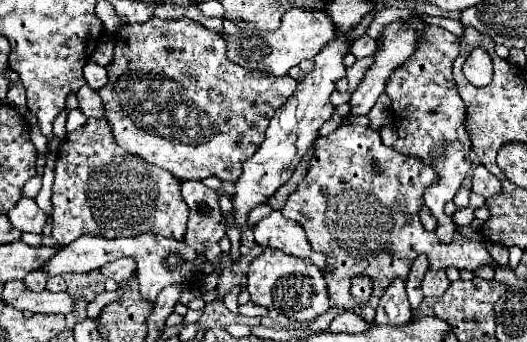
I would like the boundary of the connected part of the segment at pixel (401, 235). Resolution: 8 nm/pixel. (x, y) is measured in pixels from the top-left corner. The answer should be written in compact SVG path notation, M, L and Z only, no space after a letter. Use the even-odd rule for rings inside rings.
M354 124L340 126L332 134L316 138L312 142L312 152L304 180L288 196L280 212L304 228L316 252L326 254L328 266L324 278L336 306L356 312L364 316L366 322L374 324L380 296L394 278L406 280L414 258L420 254L428 256L430 270L452 266L474 272L480 266L490 266L494 270L500 266L488 254L480 234L468 240L456 232L452 244L440 244L436 232L424 230L418 210L424 204L424 188L436 182L436 172L414 156L404 156L386 148L376 130ZM374 164L384 172L378 174ZM356 276L368 276L374 290L372 300L364 306L360 304L360 308L356 308L356 300L352 300L350 294L352 278Z

